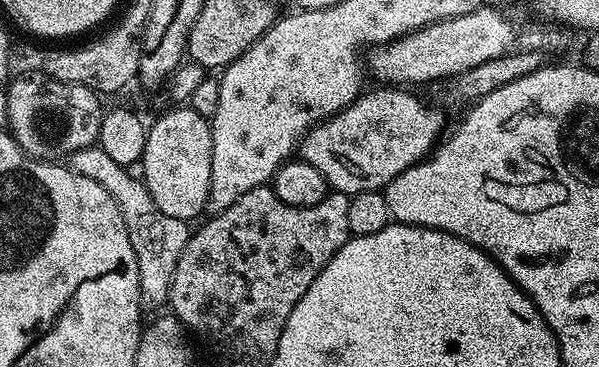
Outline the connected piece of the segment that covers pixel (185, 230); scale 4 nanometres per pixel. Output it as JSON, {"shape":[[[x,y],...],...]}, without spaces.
{"shape":[[[97,145],[77,149],[69,157],[72,171],[81,173],[81,177],[89,177],[89,181],[97,181],[109,197],[117,205],[123,215],[125,229],[129,233],[129,241],[133,245],[133,253],[137,257],[137,273],[139,274],[139,301],[144,308],[168,306],[169,285],[173,277],[173,269],[177,269],[177,257],[185,249],[189,241],[192,228],[188,220],[169,217],[157,209],[157,201],[149,193],[147,184],[143,180],[129,177],[124,167],[117,165],[117,161],[109,158],[109,153]]]}

